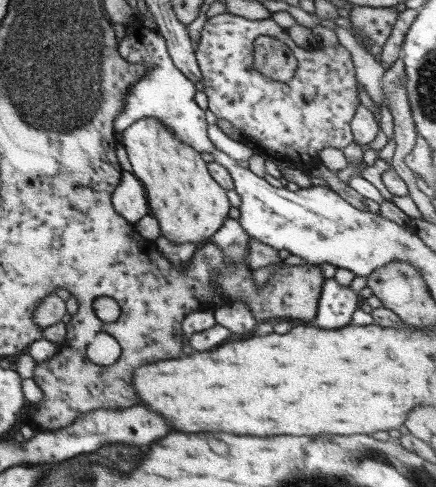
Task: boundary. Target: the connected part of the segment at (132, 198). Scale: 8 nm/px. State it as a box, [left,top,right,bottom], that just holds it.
[111,171,150,226]

